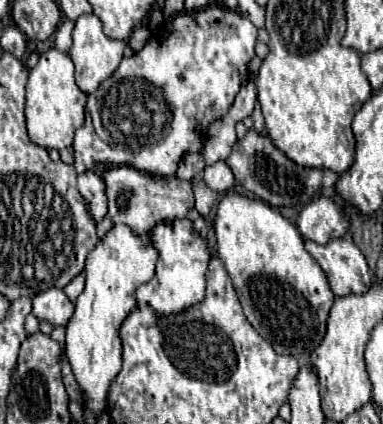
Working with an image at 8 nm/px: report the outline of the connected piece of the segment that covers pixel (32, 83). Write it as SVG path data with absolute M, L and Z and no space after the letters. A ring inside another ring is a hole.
M50 49L42 53L38 65L30 69L26 85L26 127L28 137L34 145L50 149L64 149L72 145L76 129L84 123L86 93L78 91L74 83L74 63L68 53Z

